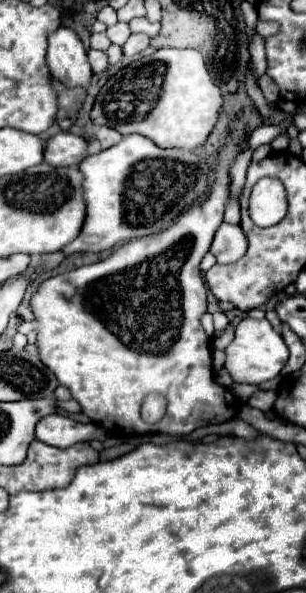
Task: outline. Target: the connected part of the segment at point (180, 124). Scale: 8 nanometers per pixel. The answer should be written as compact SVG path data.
M162 48L154 52L154 58L166 66L166 82L162 82L162 98L154 102L154 110L142 118L142 122L130 122L130 126L118 126L122 136L142 134L160 148L184 148L194 150L202 146L218 122L222 108L222 92L214 84L204 56L194 48Z

